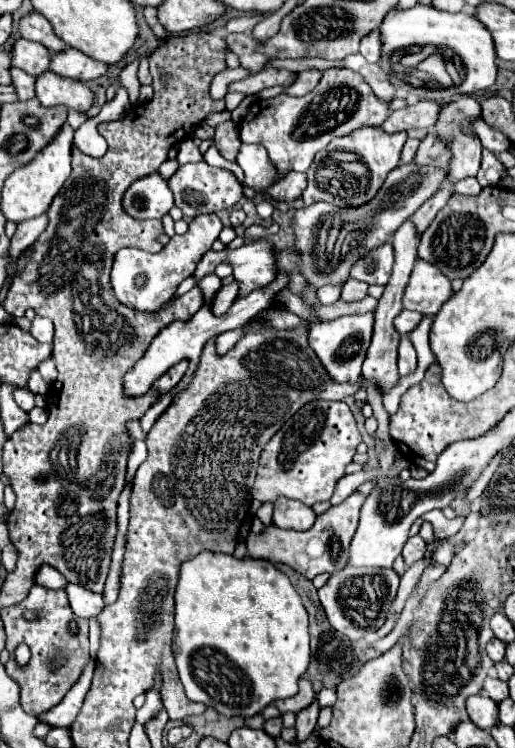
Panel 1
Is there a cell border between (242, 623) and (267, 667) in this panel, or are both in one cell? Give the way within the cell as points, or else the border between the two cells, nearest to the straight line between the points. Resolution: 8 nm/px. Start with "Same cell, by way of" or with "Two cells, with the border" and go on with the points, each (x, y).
Same cell, by way of (239, 653)

